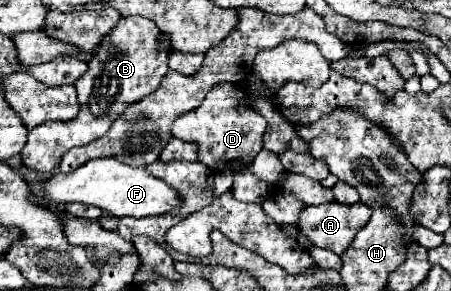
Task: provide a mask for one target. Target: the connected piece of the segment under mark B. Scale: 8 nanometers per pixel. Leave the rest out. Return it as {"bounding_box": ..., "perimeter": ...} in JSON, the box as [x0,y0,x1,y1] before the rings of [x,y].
{"bounding_box":[20,17,168,173],"perimeter":[[[120,17],[118,25],[102,37],[102,43],[96,47],[94,57],[88,63],[88,73],[74,83],[80,101],[80,113],[66,123],[42,123],[28,133],[28,143],[20,151],[26,167],[42,173],[50,173],[62,161],[62,155],[72,147],[82,147],[102,137],[114,117],[124,111],[132,101],[156,91],[162,83],[162,77],[168,73],[168,53],[158,51],[156,43],[160,39],[156,23],[142,17]]]}

